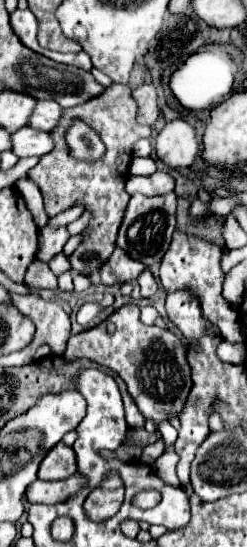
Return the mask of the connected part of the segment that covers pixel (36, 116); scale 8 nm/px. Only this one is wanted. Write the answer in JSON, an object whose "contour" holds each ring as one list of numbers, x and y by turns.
{"contour":[[38,100,28,120,28,126,50,132,50,128,54,128,54,124,60,120,60,114,62,114,62,108,54,104,54,100]]}

